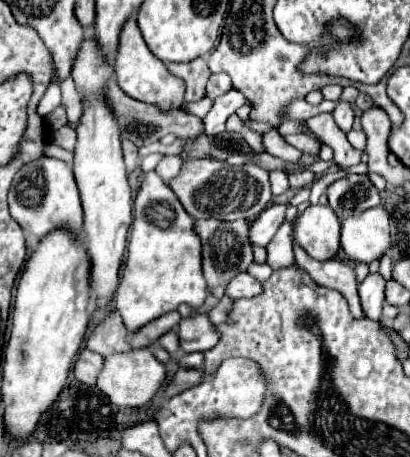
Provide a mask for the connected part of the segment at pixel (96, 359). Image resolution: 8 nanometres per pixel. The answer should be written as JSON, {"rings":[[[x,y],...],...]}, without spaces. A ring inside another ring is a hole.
{"rings":[[[88,348],[80,352],[76,366],[74,366],[74,376],[86,384],[86,386],[96,386],[98,380],[98,372],[102,370],[102,356],[96,352],[90,352]]]}

